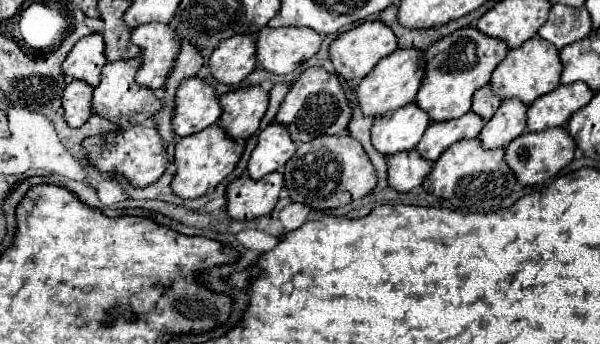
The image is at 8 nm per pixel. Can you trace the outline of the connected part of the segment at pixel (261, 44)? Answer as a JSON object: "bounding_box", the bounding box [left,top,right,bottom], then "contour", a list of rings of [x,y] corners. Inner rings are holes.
{"bounding_box":[256,26,322,74],"contour":[[[264,26],[256,40],[256,60],[266,72],[290,74],[320,48],[322,36],[306,28]]]}

